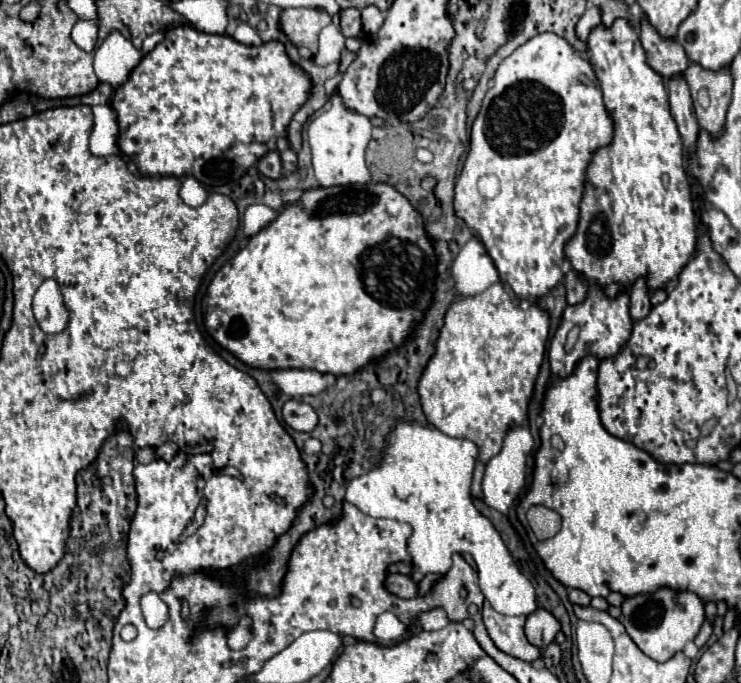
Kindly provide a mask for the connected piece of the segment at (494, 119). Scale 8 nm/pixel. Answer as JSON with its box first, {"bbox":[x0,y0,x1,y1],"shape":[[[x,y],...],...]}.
{"bbox":[454,32,614,300],"shape":[[[554,32],[538,34],[538,36],[530,38],[526,44],[518,46],[506,60],[502,60],[502,64],[498,66],[492,80],[494,80],[494,84],[486,92],[486,96],[482,100],[482,108],[480,108],[480,112],[478,112],[474,124],[472,124],[470,150],[468,150],[464,168],[462,168],[462,172],[456,180],[454,214],[460,220],[464,220],[468,224],[468,228],[472,230],[472,234],[476,234],[482,240],[484,248],[488,250],[488,254],[490,254],[490,258],[492,258],[492,262],[494,262],[494,266],[500,274],[500,280],[512,288],[516,298],[520,298],[520,300],[542,298],[556,284],[560,284],[564,280],[564,270],[560,266],[564,262],[566,240],[570,240],[570,236],[574,236],[574,224],[578,224],[578,200],[582,198],[582,176],[586,176],[586,164],[590,162],[592,152],[600,146],[610,144],[614,126],[612,126],[610,114],[606,112],[606,108],[602,104],[602,90],[600,90],[600,84],[594,76],[592,64],[586,60],[586,56],[576,54],[576,50]]]}

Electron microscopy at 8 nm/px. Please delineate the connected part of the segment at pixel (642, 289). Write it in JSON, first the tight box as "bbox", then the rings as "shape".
{"bbox":[630,278,652,320],"shape":[[[638,278],[632,284],[632,288],[630,288],[630,314],[634,320],[640,320],[650,312],[650,308],[652,308],[650,294],[652,292],[646,284],[646,278]]]}

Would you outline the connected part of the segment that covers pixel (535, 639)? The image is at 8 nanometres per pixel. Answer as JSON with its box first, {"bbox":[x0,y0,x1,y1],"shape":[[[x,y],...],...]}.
{"bbox":[526,608,560,648],"shape":[[[544,608],[532,612],[526,620],[526,638],[530,644],[538,648],[546,648],[550,642],[554,642],[558,630],[560,630],[560,622]]]}

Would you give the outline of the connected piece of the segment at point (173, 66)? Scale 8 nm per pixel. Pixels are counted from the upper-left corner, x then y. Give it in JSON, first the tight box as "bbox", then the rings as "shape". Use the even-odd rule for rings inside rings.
{"bbox":[110,26,310,188],"shape":[[[172,26],[166,30],[164,40],[152,52],[142,56],[140,64],[130,72],[128,80],[120,88],[114,90],[114,94],[110,98],[110,106],[118,116],[118,128],[120,128],[118,148],[130,162],[136,164],[140,174],[144,174],[144,176],[162,174],[162,176],[178,176],[178,178],[182,174],[192,174],[206,188],[212,188],[212,186],[228,184],[228,182],[242,178],[246,174],[246,170],[250,166],[254,166],[266,152],[276,150],[276,140],[280,136],[286,136],[286,124],[290,124],[290,116],[294,116],[294,112],[306,102],[306,96],[310,96],[310,78],[298,66],[294,66],[290,62],[290,58],[284,52],[284,46],[280,42],[260,44],[258,48],[254,48],[254,46],[244,46],[226,34],[206,34],[206,32],[198,32],[190,26]]]}

